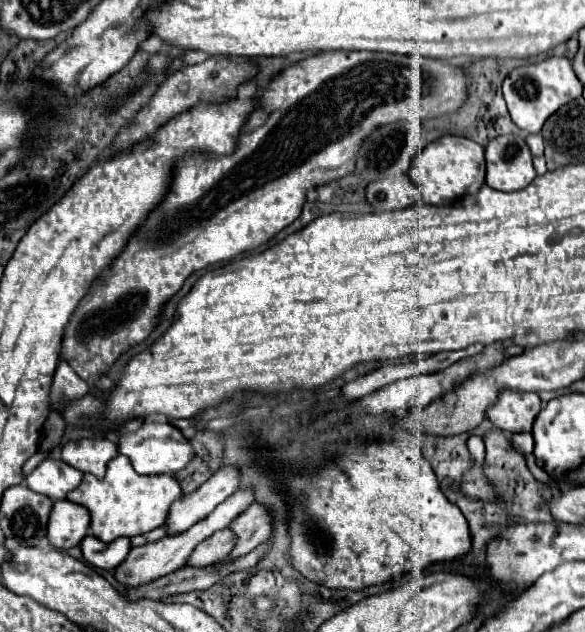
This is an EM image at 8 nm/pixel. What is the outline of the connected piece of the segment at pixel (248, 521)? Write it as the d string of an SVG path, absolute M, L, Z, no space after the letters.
M255 503L255 505L247 507L247 511L243 511L243 515L239 519L235 519L235 523L229 527L237 537L235 549L227 557L223 557L223 561L217 561L215 565L225 563L225 561L235 561L235 559L251 553L251 549L255 549L263 541L267 541L269 533L271 533L269 523L271 523L271 515L263 505Z

